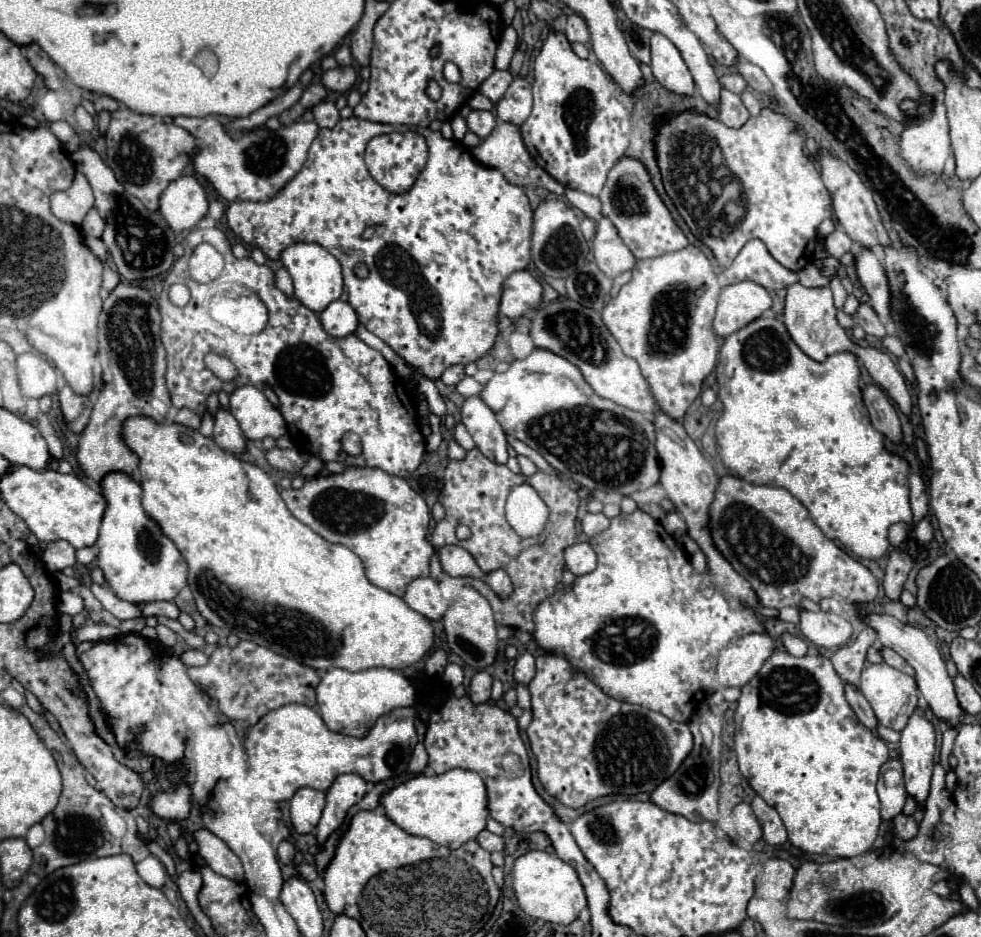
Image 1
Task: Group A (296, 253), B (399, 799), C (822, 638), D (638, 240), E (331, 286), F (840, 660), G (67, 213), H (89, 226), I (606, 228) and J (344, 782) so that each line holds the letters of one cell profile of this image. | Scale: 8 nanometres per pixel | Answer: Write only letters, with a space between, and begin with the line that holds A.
A E
B
C
D
F
G
H
I
J

